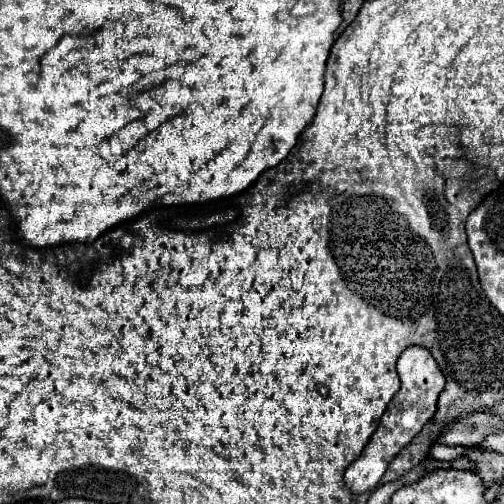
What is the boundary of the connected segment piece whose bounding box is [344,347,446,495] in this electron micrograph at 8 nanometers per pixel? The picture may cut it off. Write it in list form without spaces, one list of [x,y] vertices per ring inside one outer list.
[[[408,347],[398,359],[398,375],[400,375],[400,391],[388,403],[378,429],[372,433],[368,445],[364,447],[362,455],[346,469],[346,485],[354,495],[376,489],[378,481],[382,479],[384,471],[388,469],[390,461],[422,431],[422,427],[434,417],[436,401],[440,391],[444,389],[444,375],[440,373],[434,357],[424,347]]]

